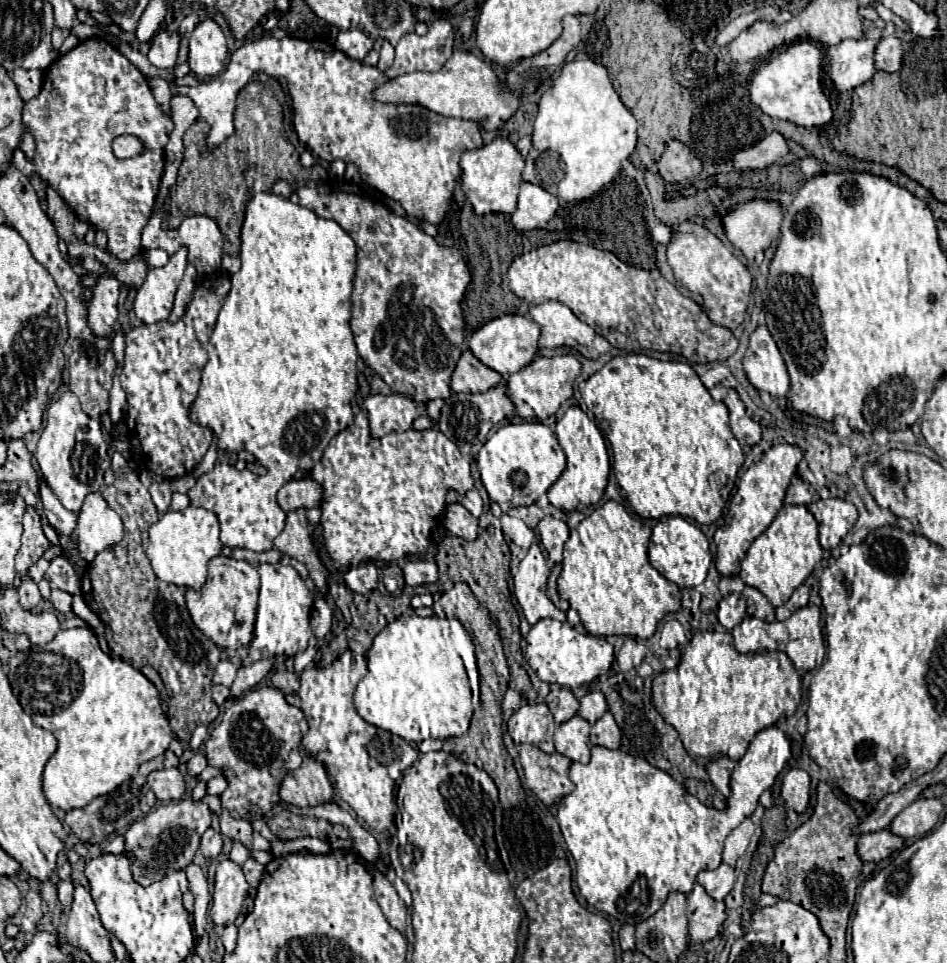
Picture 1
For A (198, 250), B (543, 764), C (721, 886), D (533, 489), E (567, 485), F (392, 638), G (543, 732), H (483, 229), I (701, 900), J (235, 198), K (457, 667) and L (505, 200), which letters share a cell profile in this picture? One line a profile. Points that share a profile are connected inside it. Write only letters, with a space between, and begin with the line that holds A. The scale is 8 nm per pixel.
A
B
C
D
E
F K
G
H
I
J
L

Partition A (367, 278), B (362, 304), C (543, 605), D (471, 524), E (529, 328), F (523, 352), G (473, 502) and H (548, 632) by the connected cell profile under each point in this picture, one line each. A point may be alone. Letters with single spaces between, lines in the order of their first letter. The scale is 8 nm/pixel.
A B
C
D
E F
G
H

